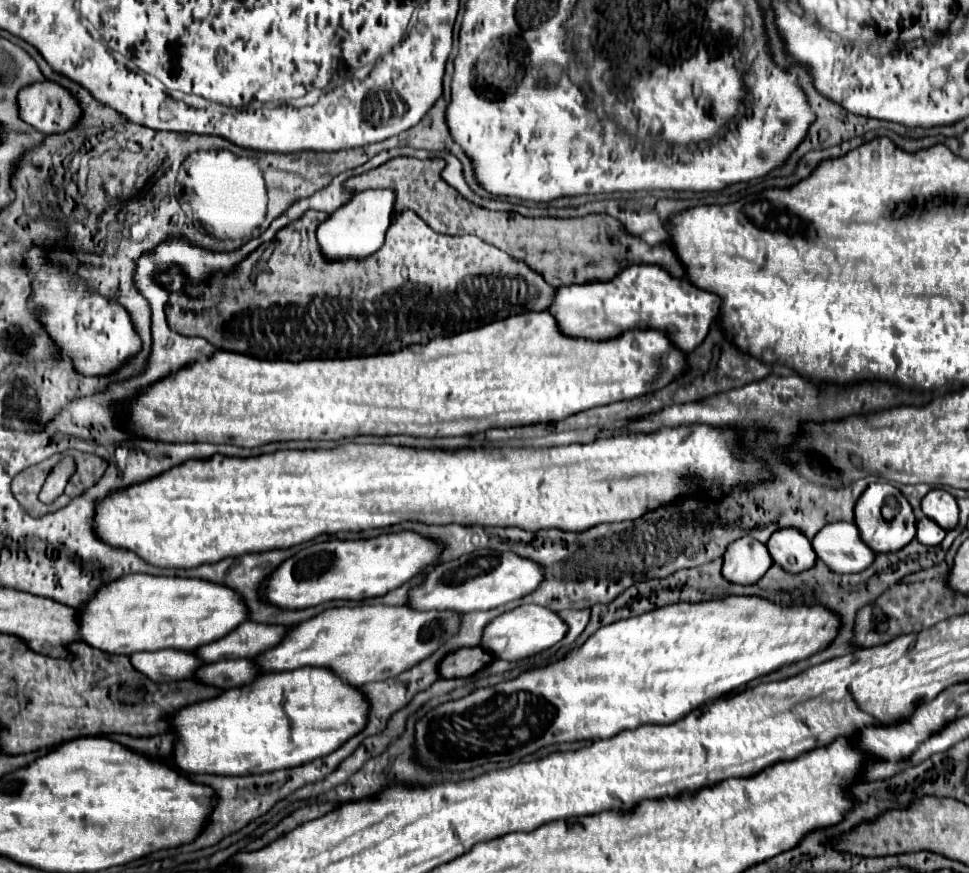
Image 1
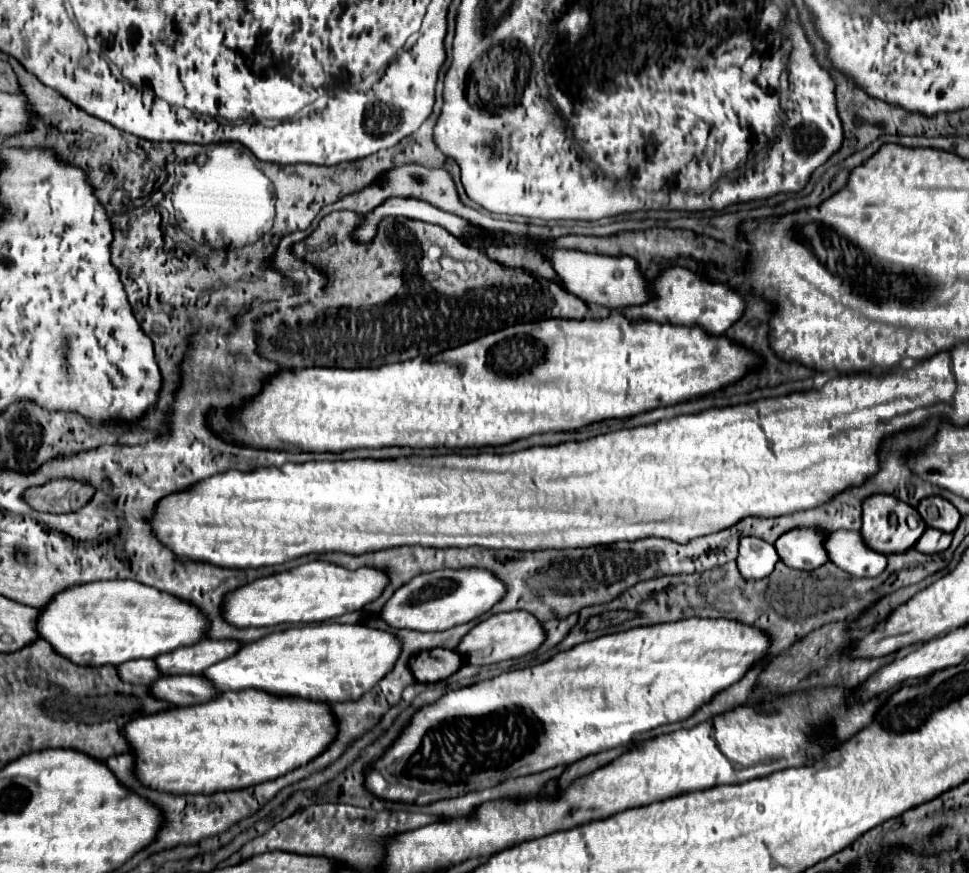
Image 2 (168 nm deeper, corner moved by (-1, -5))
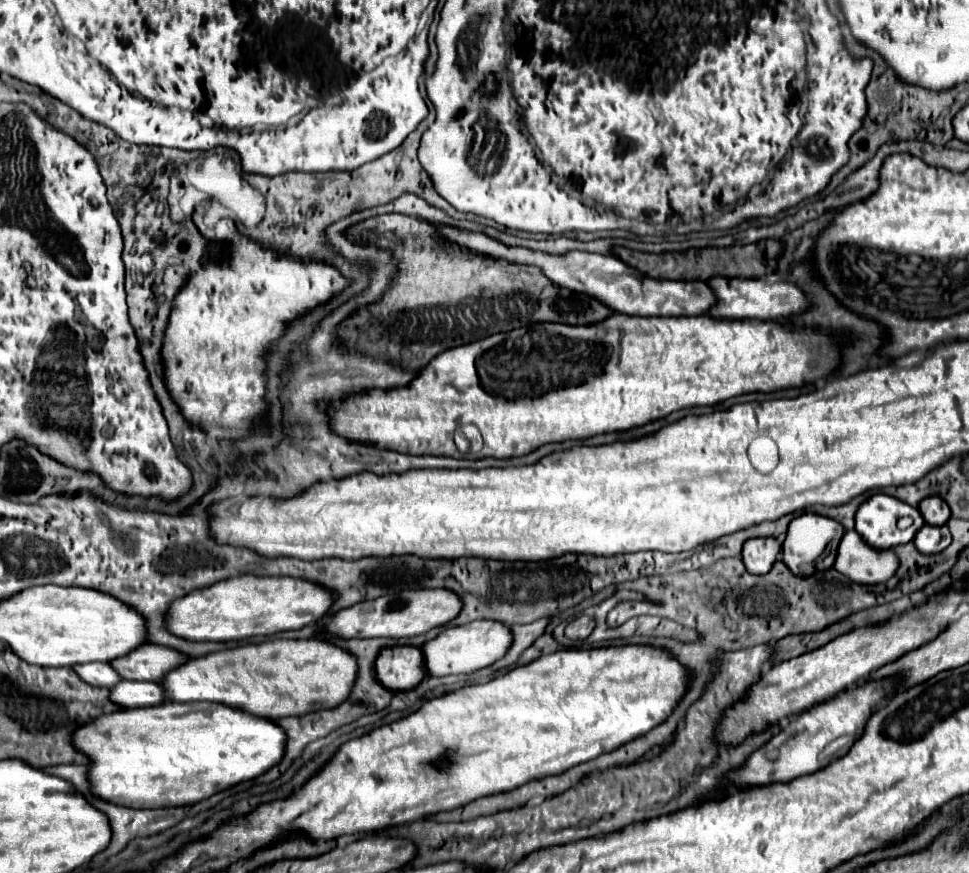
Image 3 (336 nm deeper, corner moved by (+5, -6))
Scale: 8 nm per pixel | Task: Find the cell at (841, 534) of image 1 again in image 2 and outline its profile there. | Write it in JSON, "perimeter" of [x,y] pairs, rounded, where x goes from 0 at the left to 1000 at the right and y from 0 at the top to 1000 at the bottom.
{"perimeter":[[[882,608],[858,611],[851,620],[851,629],[856,640],[880,661],[905,661],[915,649],[915,638],[897,629]]]}

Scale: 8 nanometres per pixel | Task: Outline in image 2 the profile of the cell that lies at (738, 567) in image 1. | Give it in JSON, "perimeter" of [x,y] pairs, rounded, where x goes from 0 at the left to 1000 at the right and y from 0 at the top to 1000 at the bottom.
{"perimeter":[[[769,615],[763,624],[761,647],[763,647],[763,654],[769,663],[792,661],[798,654],[802,640],[804,640],[804,636],[802,636],[800,627],[787,617]]]}

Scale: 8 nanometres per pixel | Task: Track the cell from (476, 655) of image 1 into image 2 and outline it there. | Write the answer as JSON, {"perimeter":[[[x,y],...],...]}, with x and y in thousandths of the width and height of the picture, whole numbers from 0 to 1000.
{"perimeter":[[[463,743],[432,746],[424,753],[422,766],[432,782],[451,782],[467,773],[478,762],[474,748]]]}

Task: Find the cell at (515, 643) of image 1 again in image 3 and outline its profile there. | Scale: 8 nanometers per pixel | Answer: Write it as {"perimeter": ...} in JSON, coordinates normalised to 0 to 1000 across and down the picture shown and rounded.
{"perimeter":[[[490,710],[478,717],[461,719],[451,731],[441,735],[437,740],[439,761],[443,767],[443,774],[461,774],[461,772],[484,772],[494,765],[501,765],[515,754],[519,754],[529,738],[527,719],[513,710]]]}

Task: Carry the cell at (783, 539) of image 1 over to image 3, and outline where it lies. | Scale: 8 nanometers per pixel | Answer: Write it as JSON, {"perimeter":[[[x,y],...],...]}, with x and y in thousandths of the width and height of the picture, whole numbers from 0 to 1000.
{"perimeter":[[[845,589],[822,591],[820,596],[816,596],[810,619],[806,623],[810,648],[814,648],[814,653],[822,660],[827,660],[827,646],[831,646],[831,644],[841,644],[841,653],[845,653],[845,655],[858,651],[862,635],[864,635],[864,623],[868,619],[870,609],[872,609],[870,603],[858,593],[851,593]]]}

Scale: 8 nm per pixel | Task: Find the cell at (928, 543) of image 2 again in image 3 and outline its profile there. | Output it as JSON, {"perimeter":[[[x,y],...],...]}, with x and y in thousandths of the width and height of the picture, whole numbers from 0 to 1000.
{"perimeter":[[[953,603],[942,619],[950,635],[967,635],[973,632],[981,623],[981,612],[977,603]]]}

